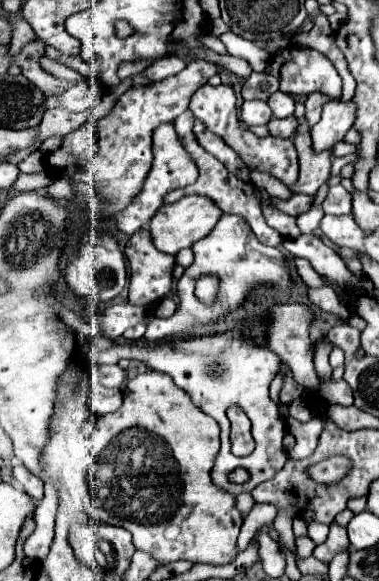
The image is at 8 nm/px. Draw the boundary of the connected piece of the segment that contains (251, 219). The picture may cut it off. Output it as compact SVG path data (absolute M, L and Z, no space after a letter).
M186 110L184 114L180 114L180 116L174 120L174 128L176 128L176 132L180 134L180 140L184 142L186 152L190 154L192 160L196 160L196 166L198 166L198 170L200 170L200 176L198 176L198 180L196 180L196 194L202 194L202 196L210 198L210 200L216 202L216 206L218 206L222 212L226 212L226 214L238 214L238 216L246 218L246 222L250 224L250 228L254 230L256 238L258 238L262 244L266 244L266 246L280 246L280 244L284 242L284 238L282 238L274 228L270 228L270 226L266 224L264 214L262 214L262 206L260 206L260 202L258 202L258 196L254 194L252 182L242 182L242 180L236 178L234 174L230 174L230 172L222 166L222 162L218 162L212 154L208 154L208 152L196 142L194 134L192 134L192 122L194 122L194 116L192 116L190 110Z

